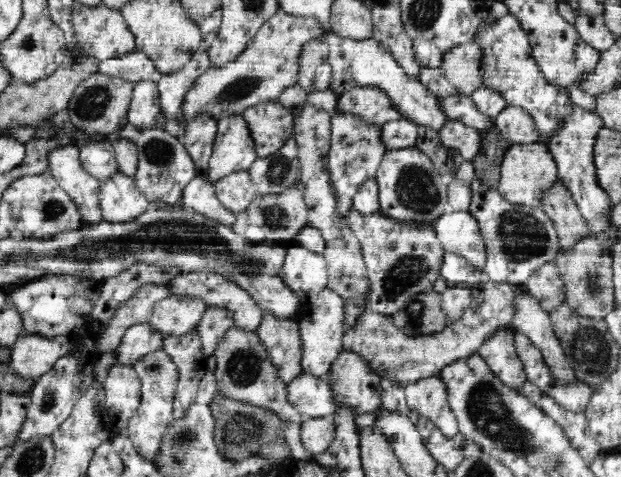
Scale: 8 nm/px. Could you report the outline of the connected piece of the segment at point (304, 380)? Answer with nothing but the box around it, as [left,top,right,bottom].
[285,372,336,418]

